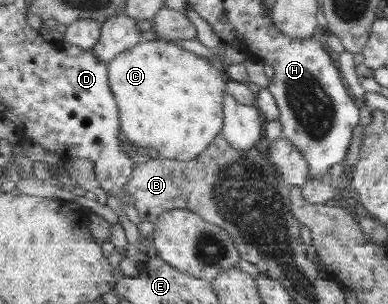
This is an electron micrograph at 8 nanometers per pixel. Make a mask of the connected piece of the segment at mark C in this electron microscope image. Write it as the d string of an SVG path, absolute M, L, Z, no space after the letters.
M157 39L142 40L134 48L118 54L108 68L112 91L120 109L122 132L129 144L137 144L151 152L154 148L154 153L164 159L191 161L198 158L223 132L224 100L228 94L229 78L218 63L184 50L172 42Z

